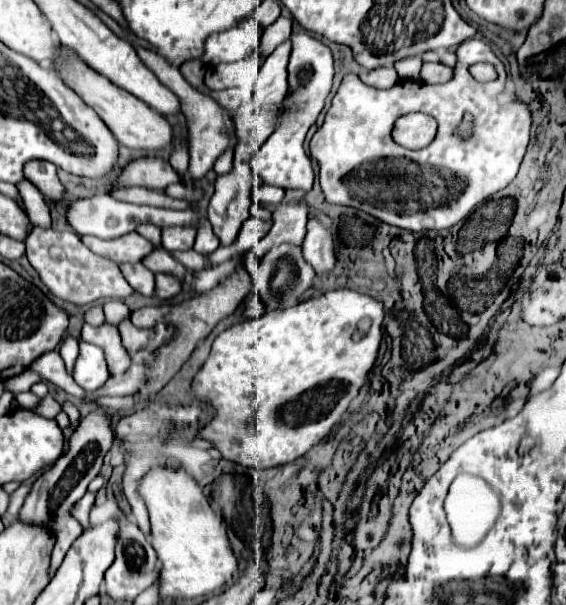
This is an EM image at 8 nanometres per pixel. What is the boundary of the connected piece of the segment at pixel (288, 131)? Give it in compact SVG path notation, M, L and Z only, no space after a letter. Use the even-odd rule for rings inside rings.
M305 32L291 36L291 56L287 66L287 78L289 78L289 98L295 108L283 114L283 120L279 122L275 132L253 154L251 168L263 184L279 186L283 190L289 190L289 188L301 188L305 192L311 190L313 164L311 164L311 158L305 154L303 142L305 142L307 130L315 124L319 112L323 110L325 98L333 84L333 74L335 72L333 72L331 50L321 40Z

